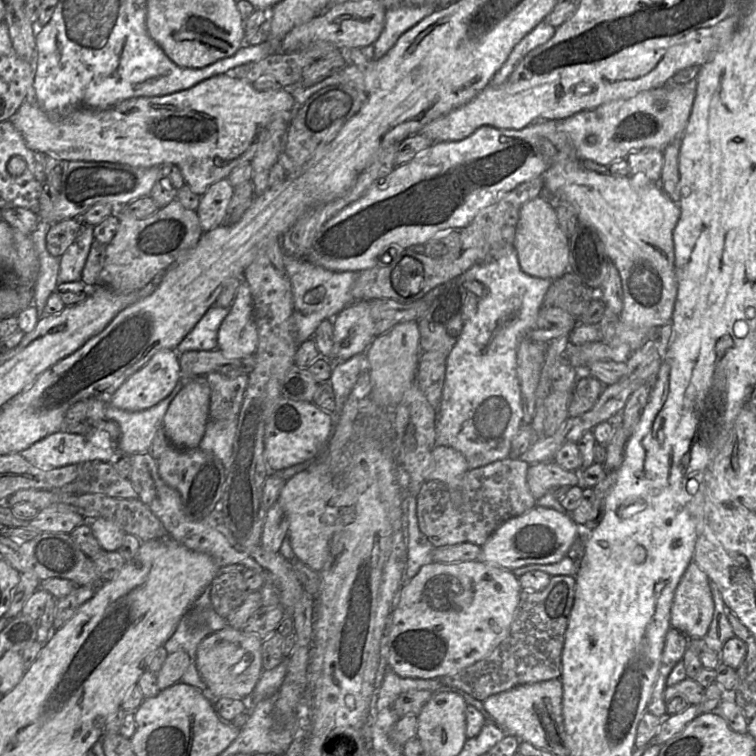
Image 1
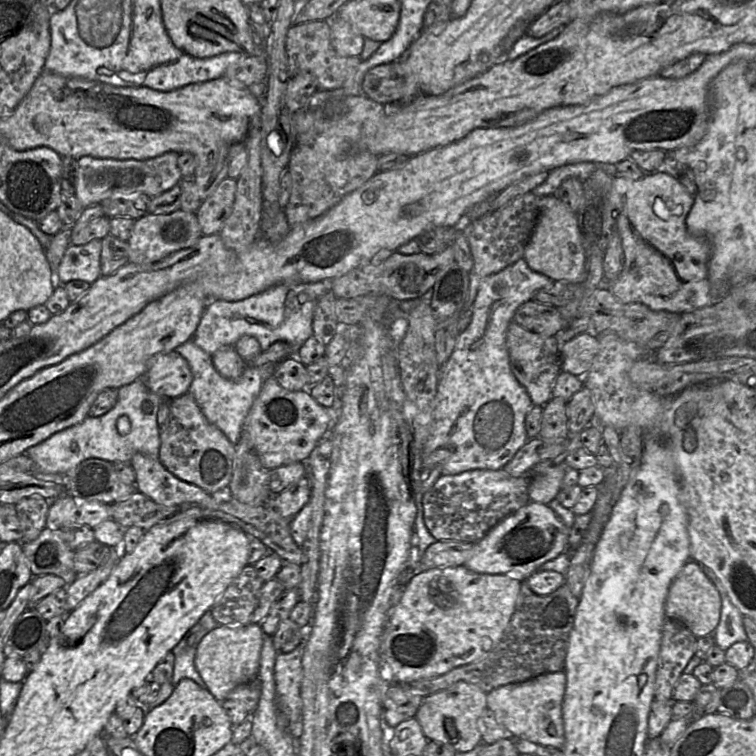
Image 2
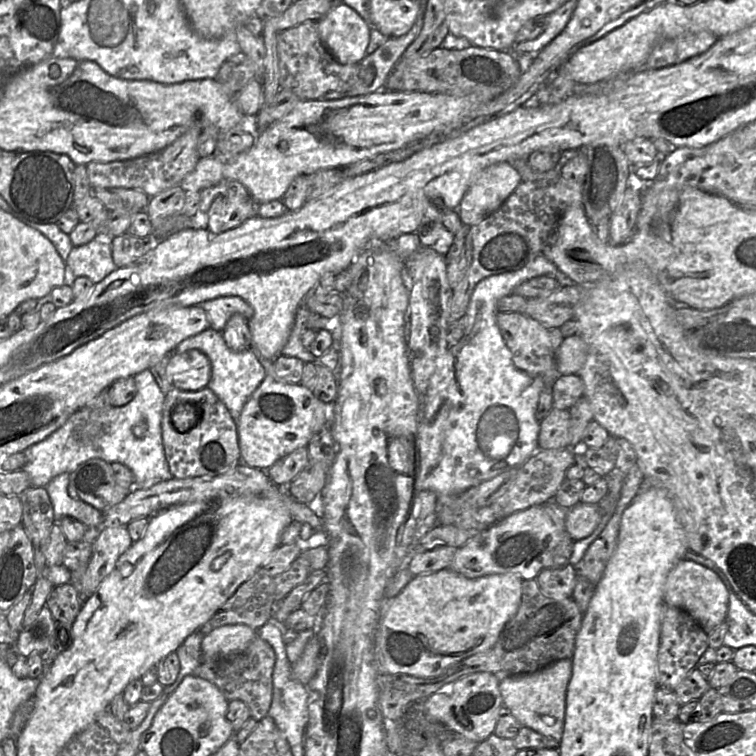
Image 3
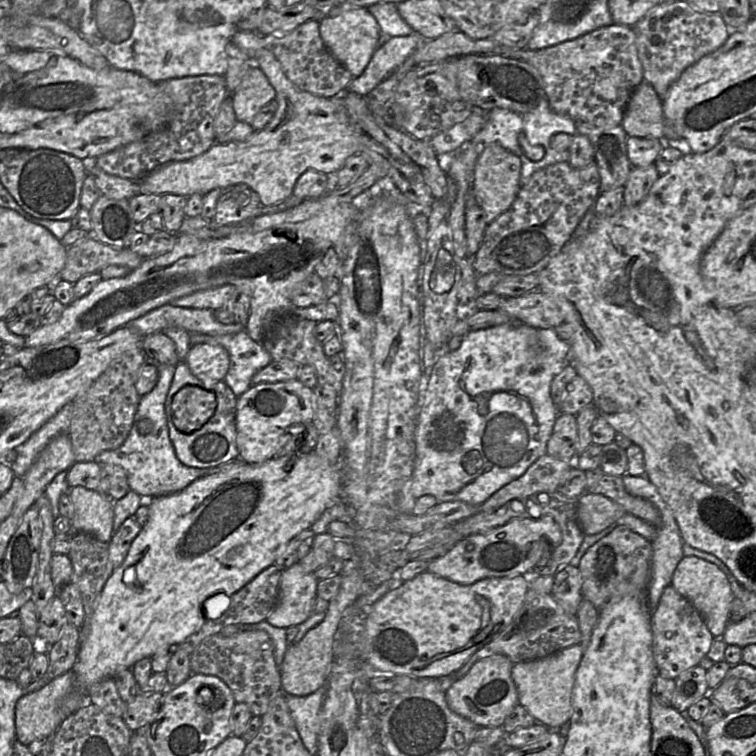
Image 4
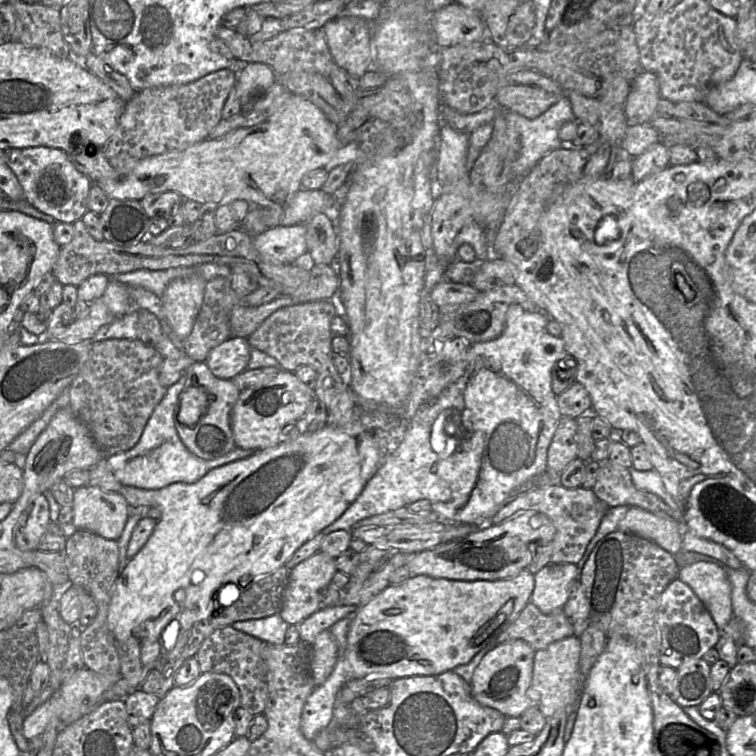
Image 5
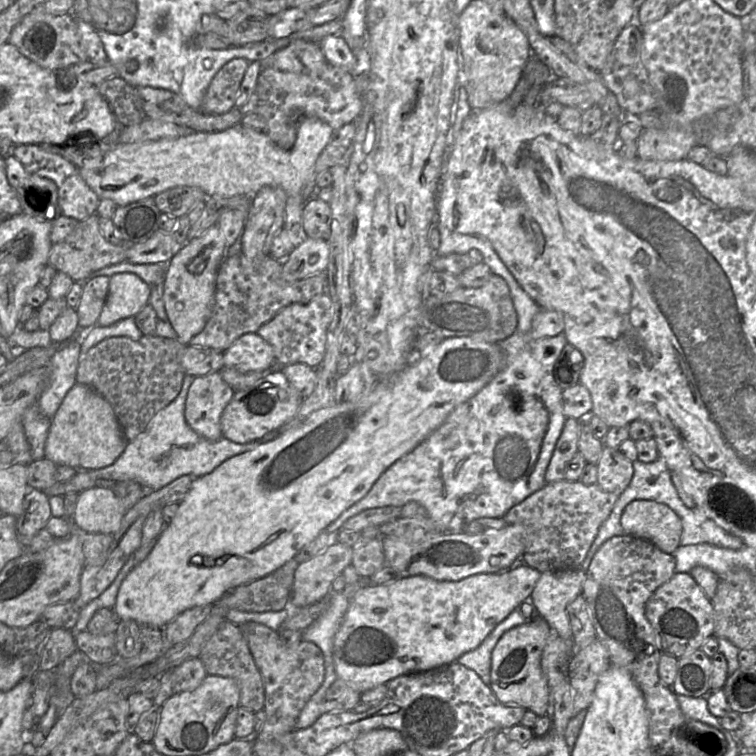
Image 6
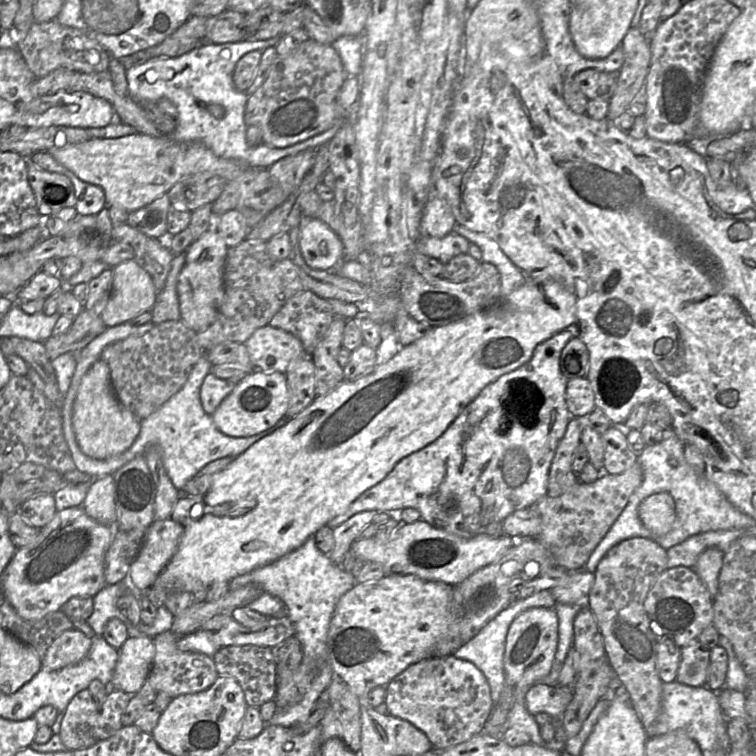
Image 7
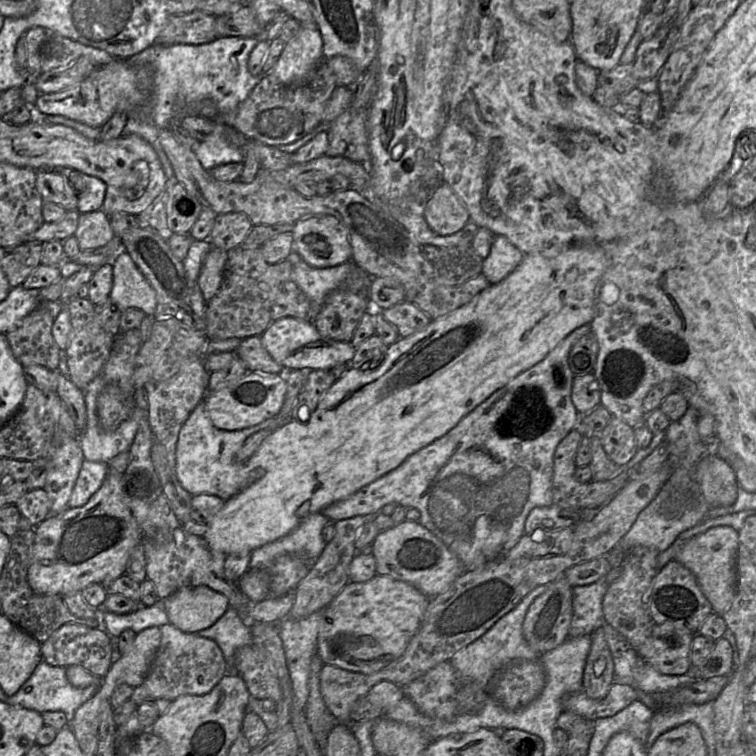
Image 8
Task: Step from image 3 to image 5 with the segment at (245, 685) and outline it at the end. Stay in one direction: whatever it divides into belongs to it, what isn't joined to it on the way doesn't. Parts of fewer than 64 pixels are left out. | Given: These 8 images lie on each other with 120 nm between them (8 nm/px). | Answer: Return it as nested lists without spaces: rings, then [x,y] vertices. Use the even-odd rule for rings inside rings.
[[[229,625],[208,636],[195,655],[201,673],[223,673],[233,679],[240,691],[241,705],[254,716],[264,713],[268,698],[268,667],[264,660],[264,644],[267,643]]]

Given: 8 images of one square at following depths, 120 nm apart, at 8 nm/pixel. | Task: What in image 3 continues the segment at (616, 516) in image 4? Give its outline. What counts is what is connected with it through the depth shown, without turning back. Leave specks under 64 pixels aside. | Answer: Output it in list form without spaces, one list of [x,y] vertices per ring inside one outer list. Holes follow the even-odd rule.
[[[579,502],[567,510],[565,529],[573,541],[588,537],[596,529],[602,518],[599,505]]]

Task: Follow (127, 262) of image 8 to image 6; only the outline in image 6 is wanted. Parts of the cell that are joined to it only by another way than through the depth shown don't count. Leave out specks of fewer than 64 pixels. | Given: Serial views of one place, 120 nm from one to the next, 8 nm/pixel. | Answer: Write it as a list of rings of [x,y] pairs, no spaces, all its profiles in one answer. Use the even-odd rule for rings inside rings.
[[[118,273],[110,278],[105,305],[98,326],[110,326],[129,317],[135,317],[148,303],[151,286],[133,273]]]

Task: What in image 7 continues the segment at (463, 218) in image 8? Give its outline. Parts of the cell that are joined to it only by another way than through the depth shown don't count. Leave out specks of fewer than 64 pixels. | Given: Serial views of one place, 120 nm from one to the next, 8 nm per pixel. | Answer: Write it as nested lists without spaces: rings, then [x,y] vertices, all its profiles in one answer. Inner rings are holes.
[[[433,194],[424,208],[421,233],[440,238],[452,232],[456,225],[451,208],[443,199]]]

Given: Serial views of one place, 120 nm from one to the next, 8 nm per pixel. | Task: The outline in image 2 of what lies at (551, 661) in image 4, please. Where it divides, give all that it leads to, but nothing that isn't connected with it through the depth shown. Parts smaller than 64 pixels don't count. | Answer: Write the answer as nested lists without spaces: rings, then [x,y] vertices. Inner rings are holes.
[[[564,671],[541,674],[524,682],[507,684],[487,693],[487,708],[492,710],[496,720],[504,725],[509,737],[527,739],[544,746],[562,749],[565,743],[564,722],[562,718],[562,703],[566,689],[566,674]]]

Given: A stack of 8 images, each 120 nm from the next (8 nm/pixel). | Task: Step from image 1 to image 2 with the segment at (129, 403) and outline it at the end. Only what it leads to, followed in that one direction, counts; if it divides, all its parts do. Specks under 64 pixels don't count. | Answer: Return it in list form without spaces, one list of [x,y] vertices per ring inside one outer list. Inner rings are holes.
[[[171,351],[154,357],[143,379],[151,392],[171,400],[188,393],[193,375],[187,360]]]

